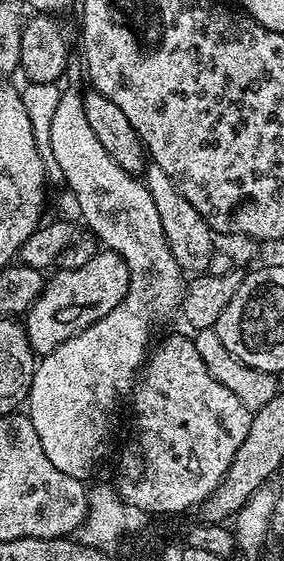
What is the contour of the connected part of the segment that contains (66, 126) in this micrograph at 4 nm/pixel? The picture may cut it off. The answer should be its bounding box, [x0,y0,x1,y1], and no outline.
[28,66,184,481]

